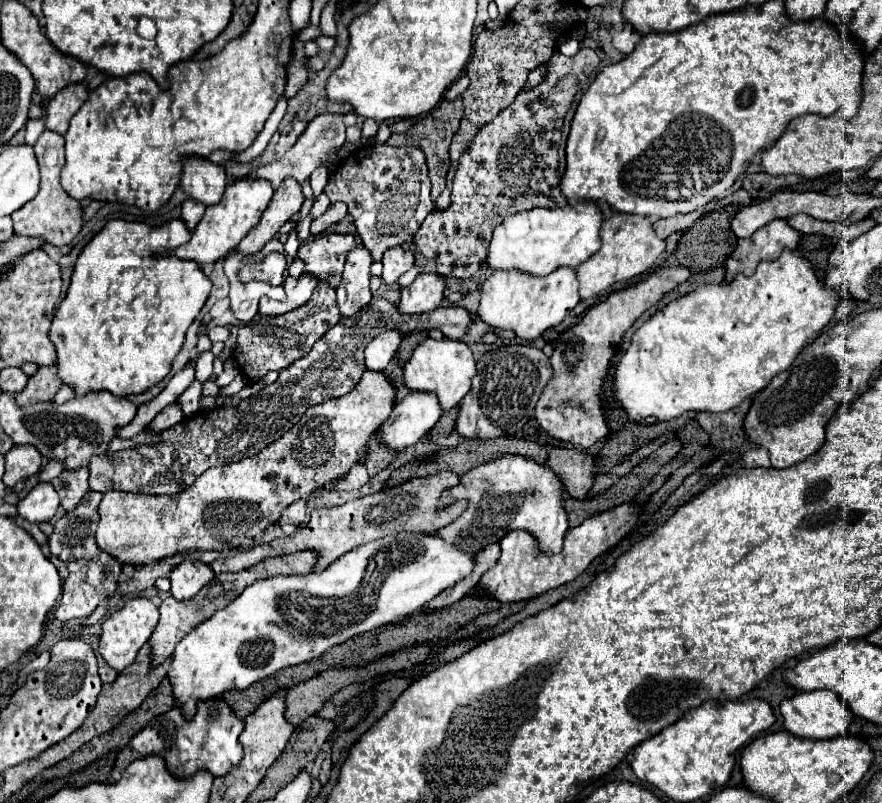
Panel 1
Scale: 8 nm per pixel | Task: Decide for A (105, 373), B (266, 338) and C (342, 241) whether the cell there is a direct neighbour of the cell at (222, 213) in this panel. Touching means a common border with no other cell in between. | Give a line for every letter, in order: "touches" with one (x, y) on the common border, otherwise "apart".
A: touches (181, 257)
B: apart
C: apart

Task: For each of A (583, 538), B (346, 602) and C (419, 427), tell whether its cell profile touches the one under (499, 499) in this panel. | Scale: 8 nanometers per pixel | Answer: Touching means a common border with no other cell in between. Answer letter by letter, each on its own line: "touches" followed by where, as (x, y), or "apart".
A: touches (537, 542)
B: touches (455, 542)
C: apart

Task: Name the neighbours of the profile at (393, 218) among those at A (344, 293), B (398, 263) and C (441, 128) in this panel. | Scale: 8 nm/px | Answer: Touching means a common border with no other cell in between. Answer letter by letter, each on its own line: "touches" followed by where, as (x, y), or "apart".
A: touches (368, 250)
B: touches (387, 249)
C: touches (425, 162)

